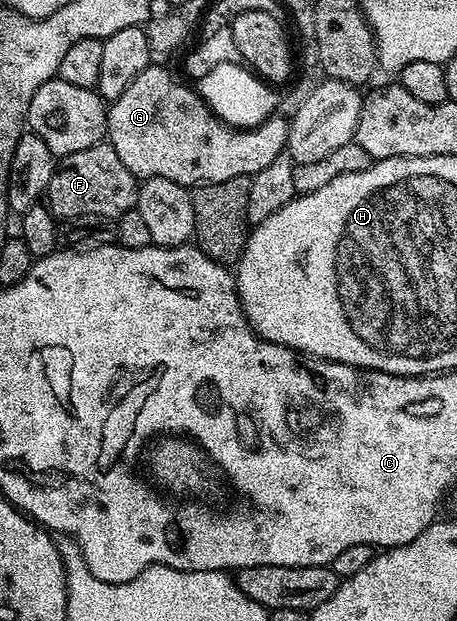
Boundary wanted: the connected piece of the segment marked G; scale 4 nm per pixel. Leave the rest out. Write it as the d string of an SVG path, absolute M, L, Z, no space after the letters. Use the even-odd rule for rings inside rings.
M151 64L147 70L140 72L128 89L114 102L109 103L106 112L106 132L116 156L120 156L124 168L132 172L135 178L145 180L163 177L175 181L187 188L197 188L207 182L223 182L236 176L252 176L260 168L272 164L276 156L286 150L286 141L290 135L287 119L277 116L267 118L256 128L239 129L230 126L218 118L207 106L201 95L185 86L185 81L177 82L162 64Z

